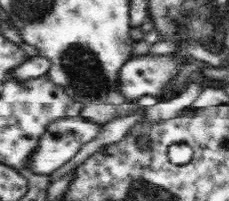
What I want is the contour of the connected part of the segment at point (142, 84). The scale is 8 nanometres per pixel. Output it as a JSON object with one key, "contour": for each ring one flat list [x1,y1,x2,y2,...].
{"contour":[[154,56,150,60,134,57,120,69,119,92,127,102,137,102,142,96,156,96,162,86,178,74,180,68,180,58,172,56]]}

